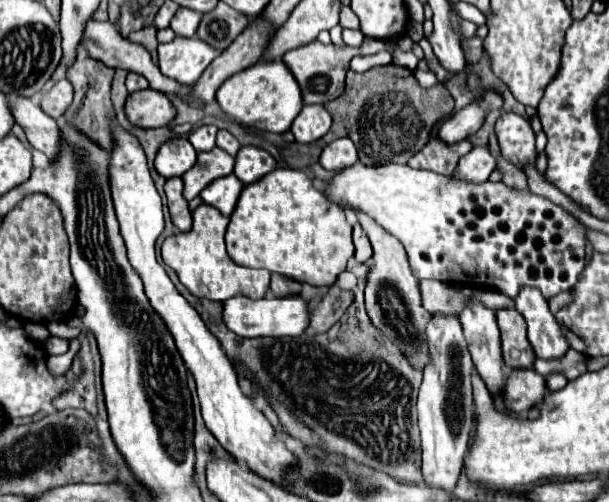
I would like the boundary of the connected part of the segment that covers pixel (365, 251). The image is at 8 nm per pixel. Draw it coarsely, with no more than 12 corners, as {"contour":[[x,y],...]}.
{"contour":[[354,224],[354,258],[366,262],[372,256],[368,236]]}

